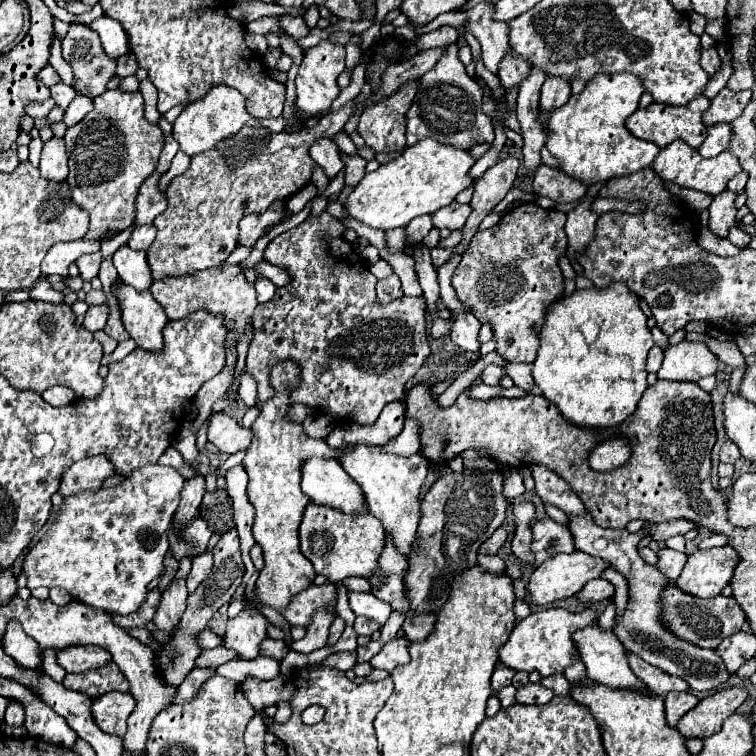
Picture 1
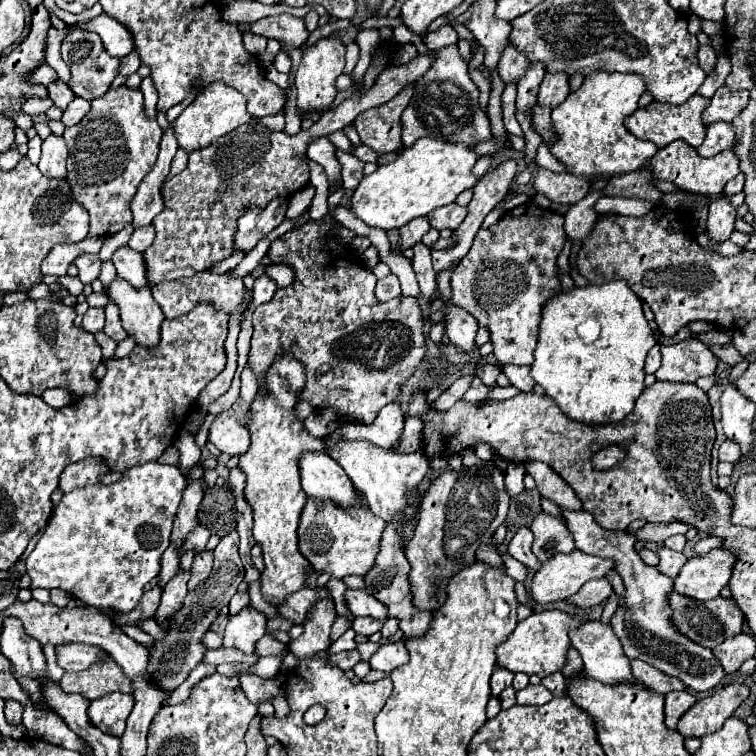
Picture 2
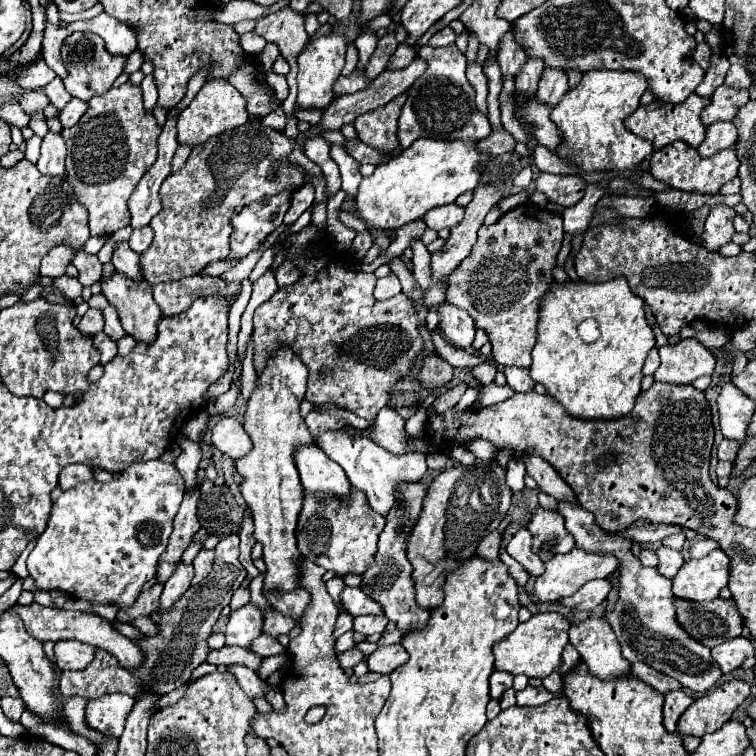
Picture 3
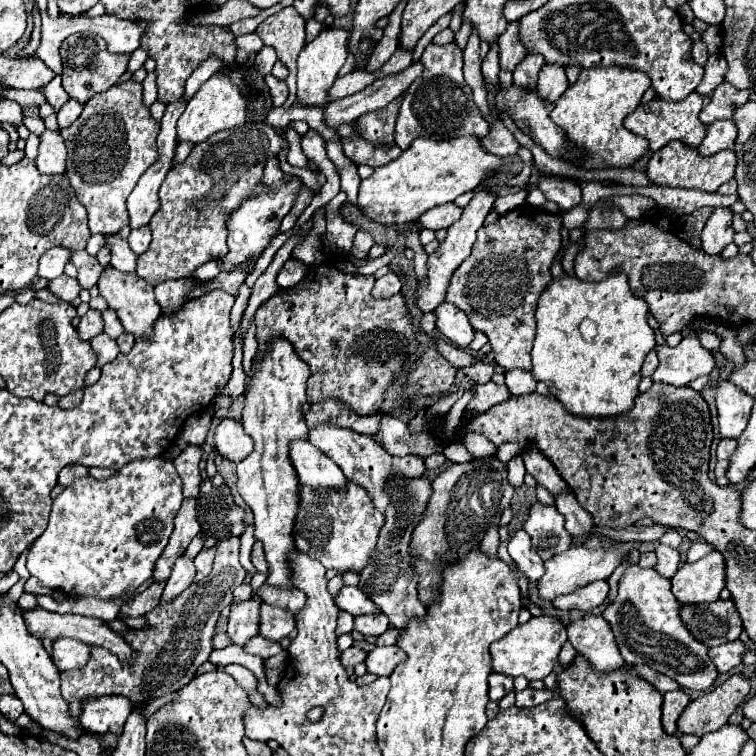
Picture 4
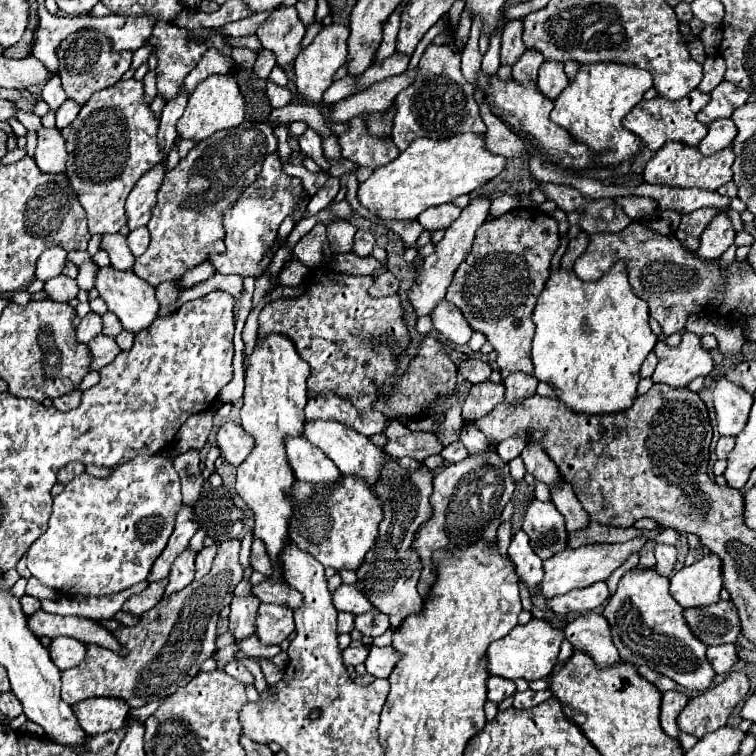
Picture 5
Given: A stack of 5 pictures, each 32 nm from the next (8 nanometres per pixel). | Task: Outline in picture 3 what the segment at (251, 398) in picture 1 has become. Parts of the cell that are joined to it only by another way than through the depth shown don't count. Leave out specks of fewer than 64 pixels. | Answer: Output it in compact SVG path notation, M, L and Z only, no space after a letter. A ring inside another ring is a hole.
M250 338L248 344L246 344L246 356L242 360L242 398L244 400L248 400L252 390L254 390L252 386L254 386L256 370L254 370L254 364L252 364L252 352L254 352L254 342Z

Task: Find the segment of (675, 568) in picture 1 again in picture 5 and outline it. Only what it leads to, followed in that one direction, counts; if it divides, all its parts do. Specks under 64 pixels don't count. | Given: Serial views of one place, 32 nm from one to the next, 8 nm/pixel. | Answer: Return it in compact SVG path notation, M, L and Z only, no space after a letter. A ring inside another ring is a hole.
M656 544L654 556L656 556L658 574L670 576L670 572L674 570L674 564L676 564L676 548L674 546L666 546L666 544Z

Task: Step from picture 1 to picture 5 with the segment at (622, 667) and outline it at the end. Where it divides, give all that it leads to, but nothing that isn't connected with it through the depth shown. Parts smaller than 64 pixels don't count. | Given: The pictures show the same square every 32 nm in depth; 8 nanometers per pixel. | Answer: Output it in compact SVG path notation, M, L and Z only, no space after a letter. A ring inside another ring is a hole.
M598 612L580 614L564 628L564 636L576 650L586 652L598 666L612 666L620 662L620 654L612 644L608 622Z

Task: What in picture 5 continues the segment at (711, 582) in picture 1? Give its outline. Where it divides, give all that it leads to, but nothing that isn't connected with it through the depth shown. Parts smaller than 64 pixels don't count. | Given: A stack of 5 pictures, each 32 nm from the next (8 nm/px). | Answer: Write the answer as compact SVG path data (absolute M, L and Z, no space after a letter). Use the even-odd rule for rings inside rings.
M708 554L694 562L692 566L686 566L678 570L670 580L670 594L682 608L698 608L698 606L710 606L720 600L722 590L722 564L716 554Z

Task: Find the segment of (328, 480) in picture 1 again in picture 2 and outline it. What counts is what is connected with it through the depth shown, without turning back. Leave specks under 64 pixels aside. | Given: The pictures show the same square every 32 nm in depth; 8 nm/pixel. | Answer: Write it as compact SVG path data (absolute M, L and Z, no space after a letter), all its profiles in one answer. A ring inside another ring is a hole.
M302 452L298 460L302 488L308 496L328 498L338 506L350 508L358 498L346 472L326 452Z

